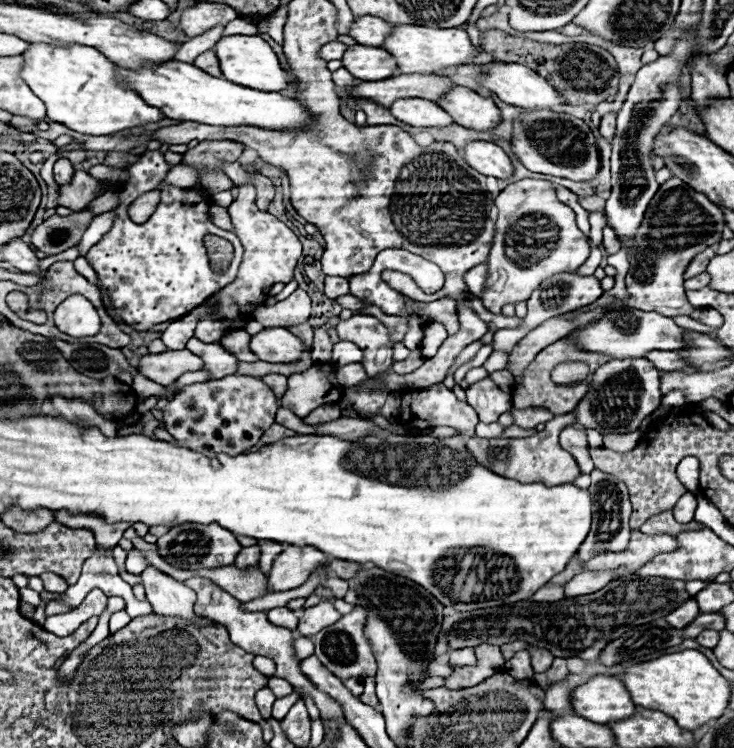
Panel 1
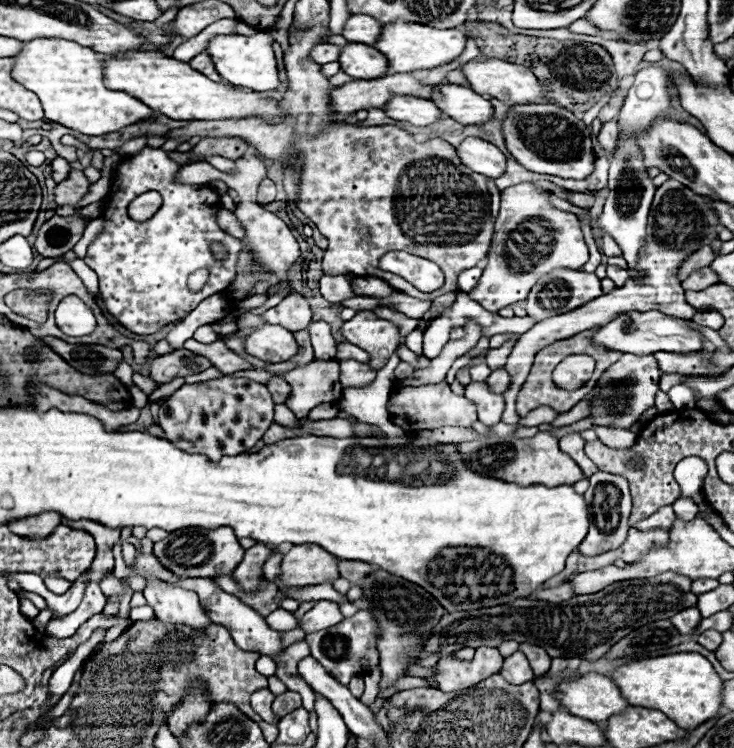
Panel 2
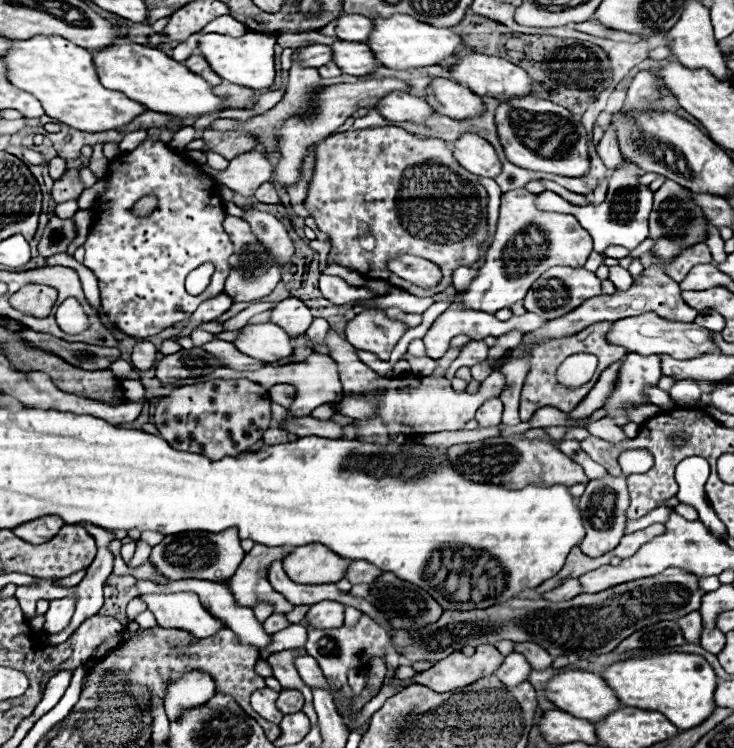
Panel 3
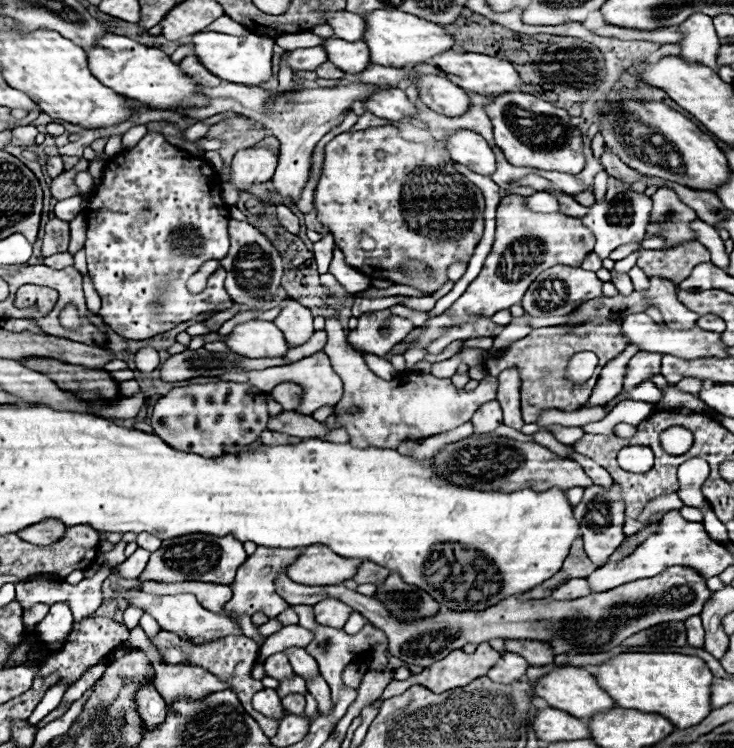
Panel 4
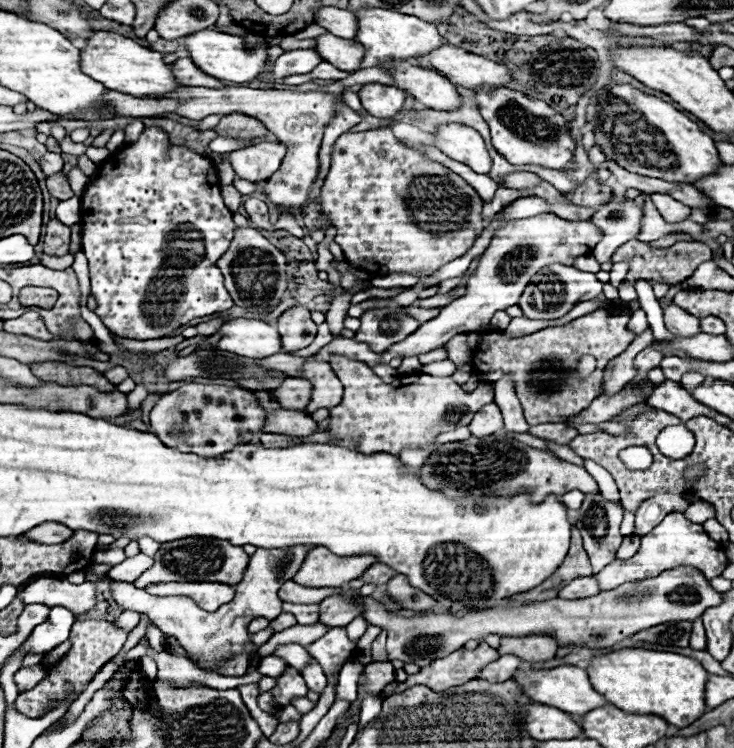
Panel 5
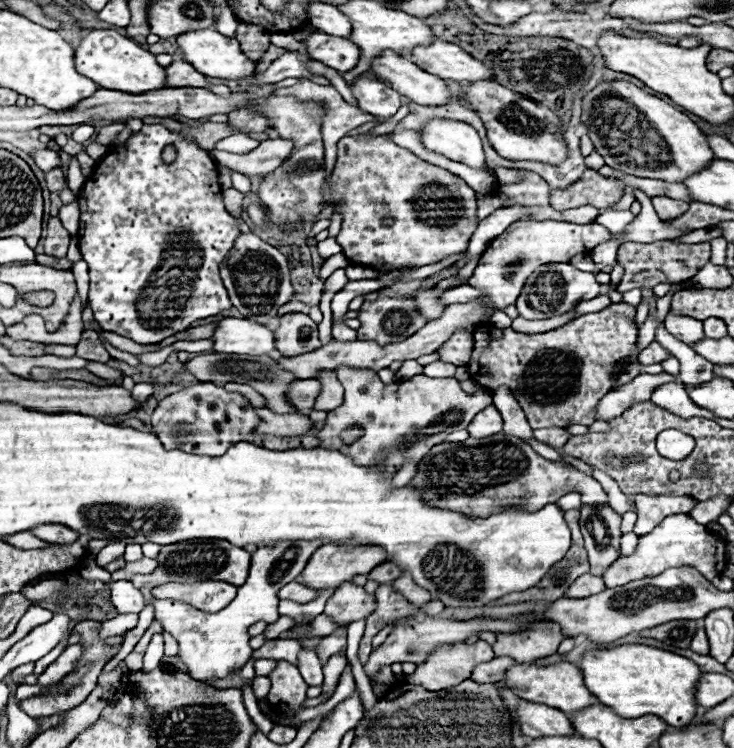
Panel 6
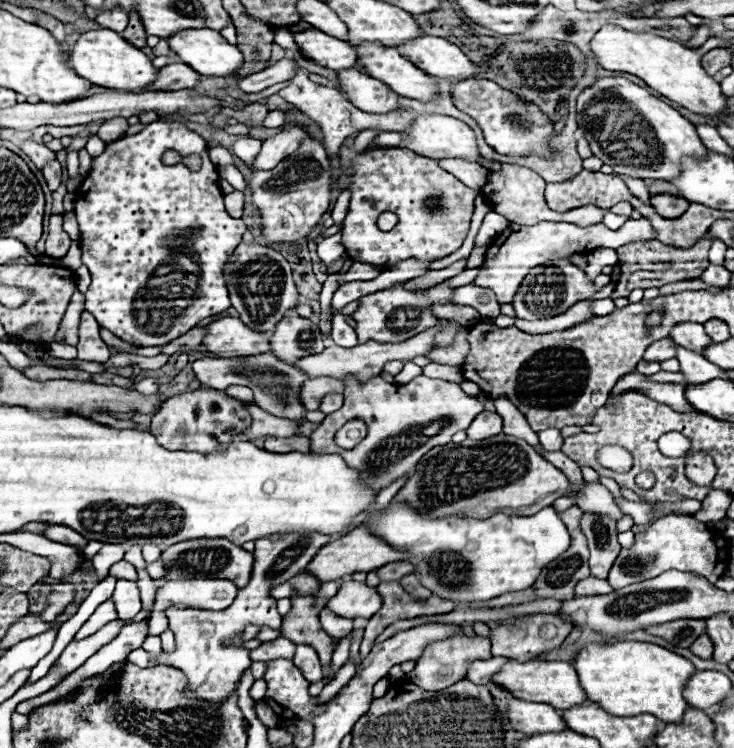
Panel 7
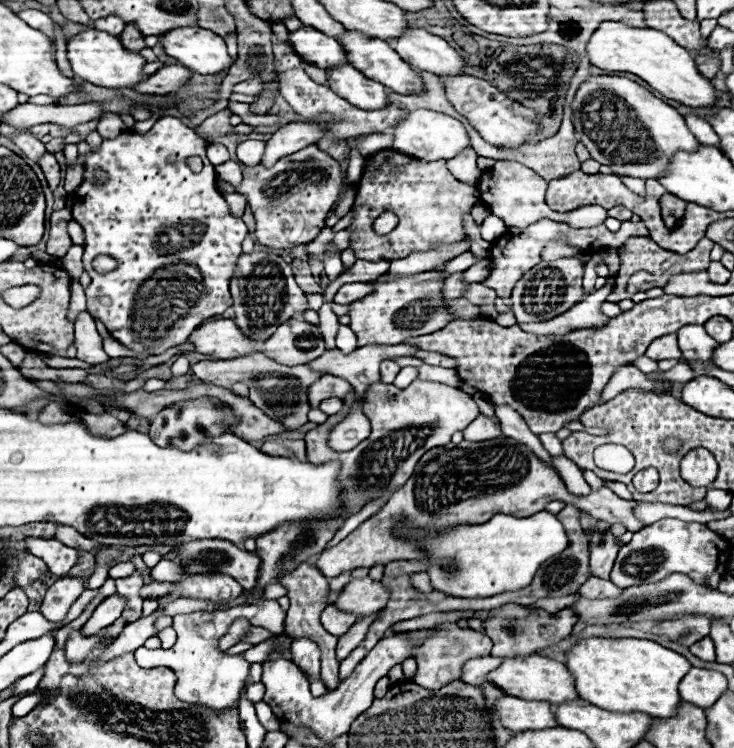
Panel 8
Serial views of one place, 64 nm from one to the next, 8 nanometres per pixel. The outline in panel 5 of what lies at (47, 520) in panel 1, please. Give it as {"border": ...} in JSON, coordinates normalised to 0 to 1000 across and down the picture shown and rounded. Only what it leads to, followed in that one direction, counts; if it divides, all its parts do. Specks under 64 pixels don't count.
{"border":[[[60,698],[57,703],[49,703],[38,709],[38,719],[52,727],[79,727],[89,725],[99,715],[99,709],[82,703],[79,698]]]}

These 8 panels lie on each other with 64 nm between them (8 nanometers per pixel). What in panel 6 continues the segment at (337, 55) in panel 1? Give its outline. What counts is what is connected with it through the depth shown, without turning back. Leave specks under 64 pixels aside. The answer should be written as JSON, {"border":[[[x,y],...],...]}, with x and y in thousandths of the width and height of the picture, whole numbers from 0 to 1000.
{"border":[[[390,70],[387,75],[381,75],[379,80],[373,80],[362,96],[349,96],[343,102],[346,104],[346,112],[343,115],[376,112],[376,110],[390,107],[390,104],[417,102],[420,94],[417,94],[414,83],[420,83],[420,80],[425,80],[420,72],[398,72],[398,70]]]}

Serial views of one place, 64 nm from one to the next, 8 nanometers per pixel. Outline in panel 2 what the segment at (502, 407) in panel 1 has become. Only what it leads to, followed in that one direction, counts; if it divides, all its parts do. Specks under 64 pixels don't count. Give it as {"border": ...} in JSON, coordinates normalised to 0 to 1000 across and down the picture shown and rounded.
{"border":[[[640,511],[635,516],[635,532],[643,532],[651,545],[651,561],[659,570],[673,570],[681,564],[687,551],[687,532],[684,527],[670,527],[662,511]]]}

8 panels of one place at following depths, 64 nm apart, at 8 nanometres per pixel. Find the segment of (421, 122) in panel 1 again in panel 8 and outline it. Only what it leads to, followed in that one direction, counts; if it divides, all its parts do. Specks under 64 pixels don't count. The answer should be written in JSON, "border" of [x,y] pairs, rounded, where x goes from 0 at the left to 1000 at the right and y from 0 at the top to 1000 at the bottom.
{"border":[[[477,86],[458,88],[447,96],[447,115],[460,128],[493,147],[515,147],[520,142],[529,142],[529,118],[518,110],[501,107]]]}

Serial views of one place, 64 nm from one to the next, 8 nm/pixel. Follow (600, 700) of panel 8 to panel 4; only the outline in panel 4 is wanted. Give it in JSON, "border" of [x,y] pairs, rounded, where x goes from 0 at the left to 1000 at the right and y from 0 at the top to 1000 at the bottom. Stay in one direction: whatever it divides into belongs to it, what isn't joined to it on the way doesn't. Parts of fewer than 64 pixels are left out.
{"border":[[[847,872],[812,890],[812,912],[820,922],[828,922],[839,944],[872,952],[894,952],[910,960],[921,973],[937,973],[951,968],[970,949],[967,914],[970,898],[951,877],[932,874],[880,874],[880,872]]]}

